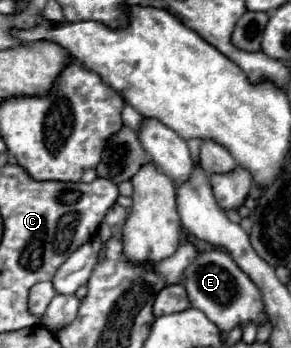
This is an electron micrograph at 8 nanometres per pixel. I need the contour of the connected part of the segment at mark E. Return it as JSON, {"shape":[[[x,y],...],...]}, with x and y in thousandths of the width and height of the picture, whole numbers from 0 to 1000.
{"shape":[[[739,713],[684,724],[663,759],[649,759],[629,782],[629,822],[656,879],[691,891],[759,954],[787,954],[814,931],[842,937],[863,920],[876,931],[918,920],[890,828],[856,805],[856,793],[842,793],[842,782],[828,782],[780,718]]]}

